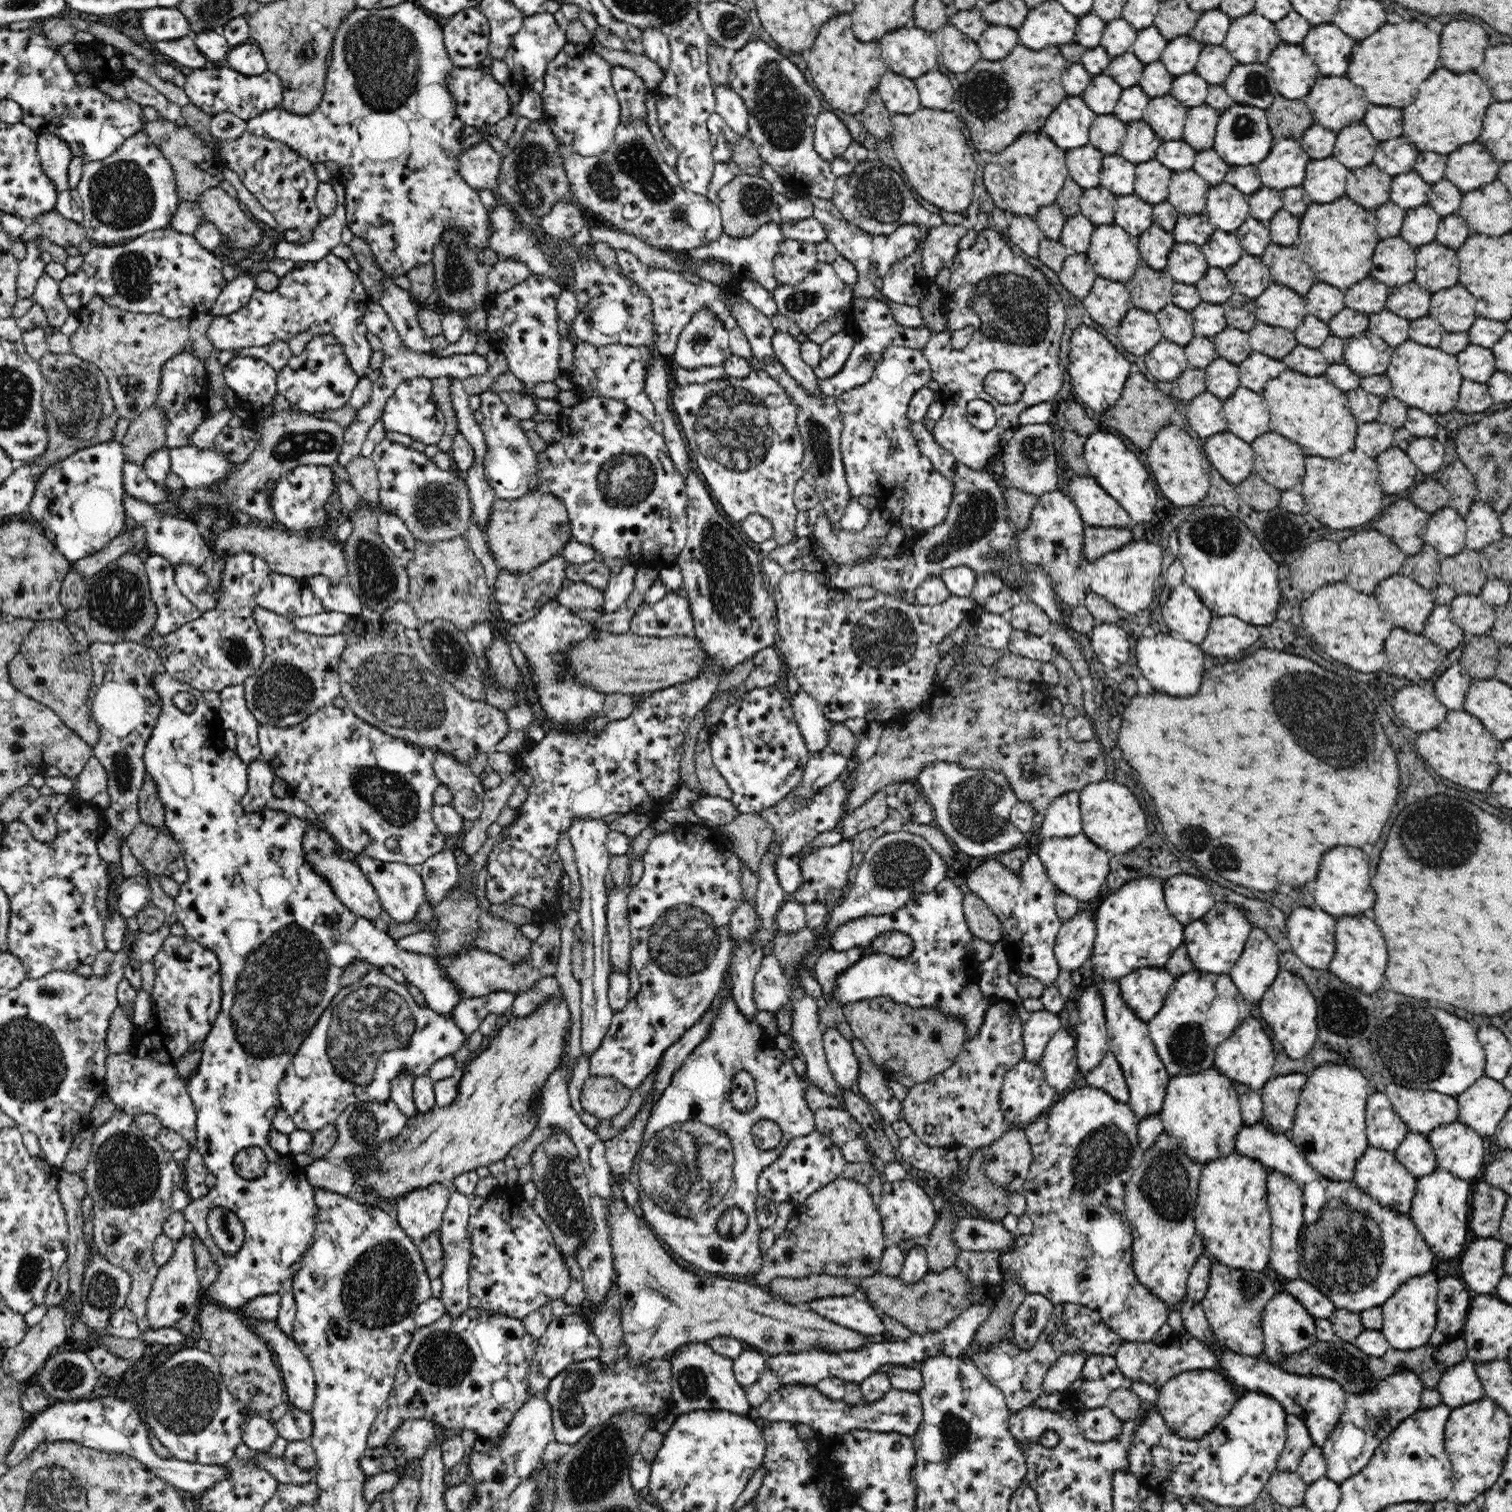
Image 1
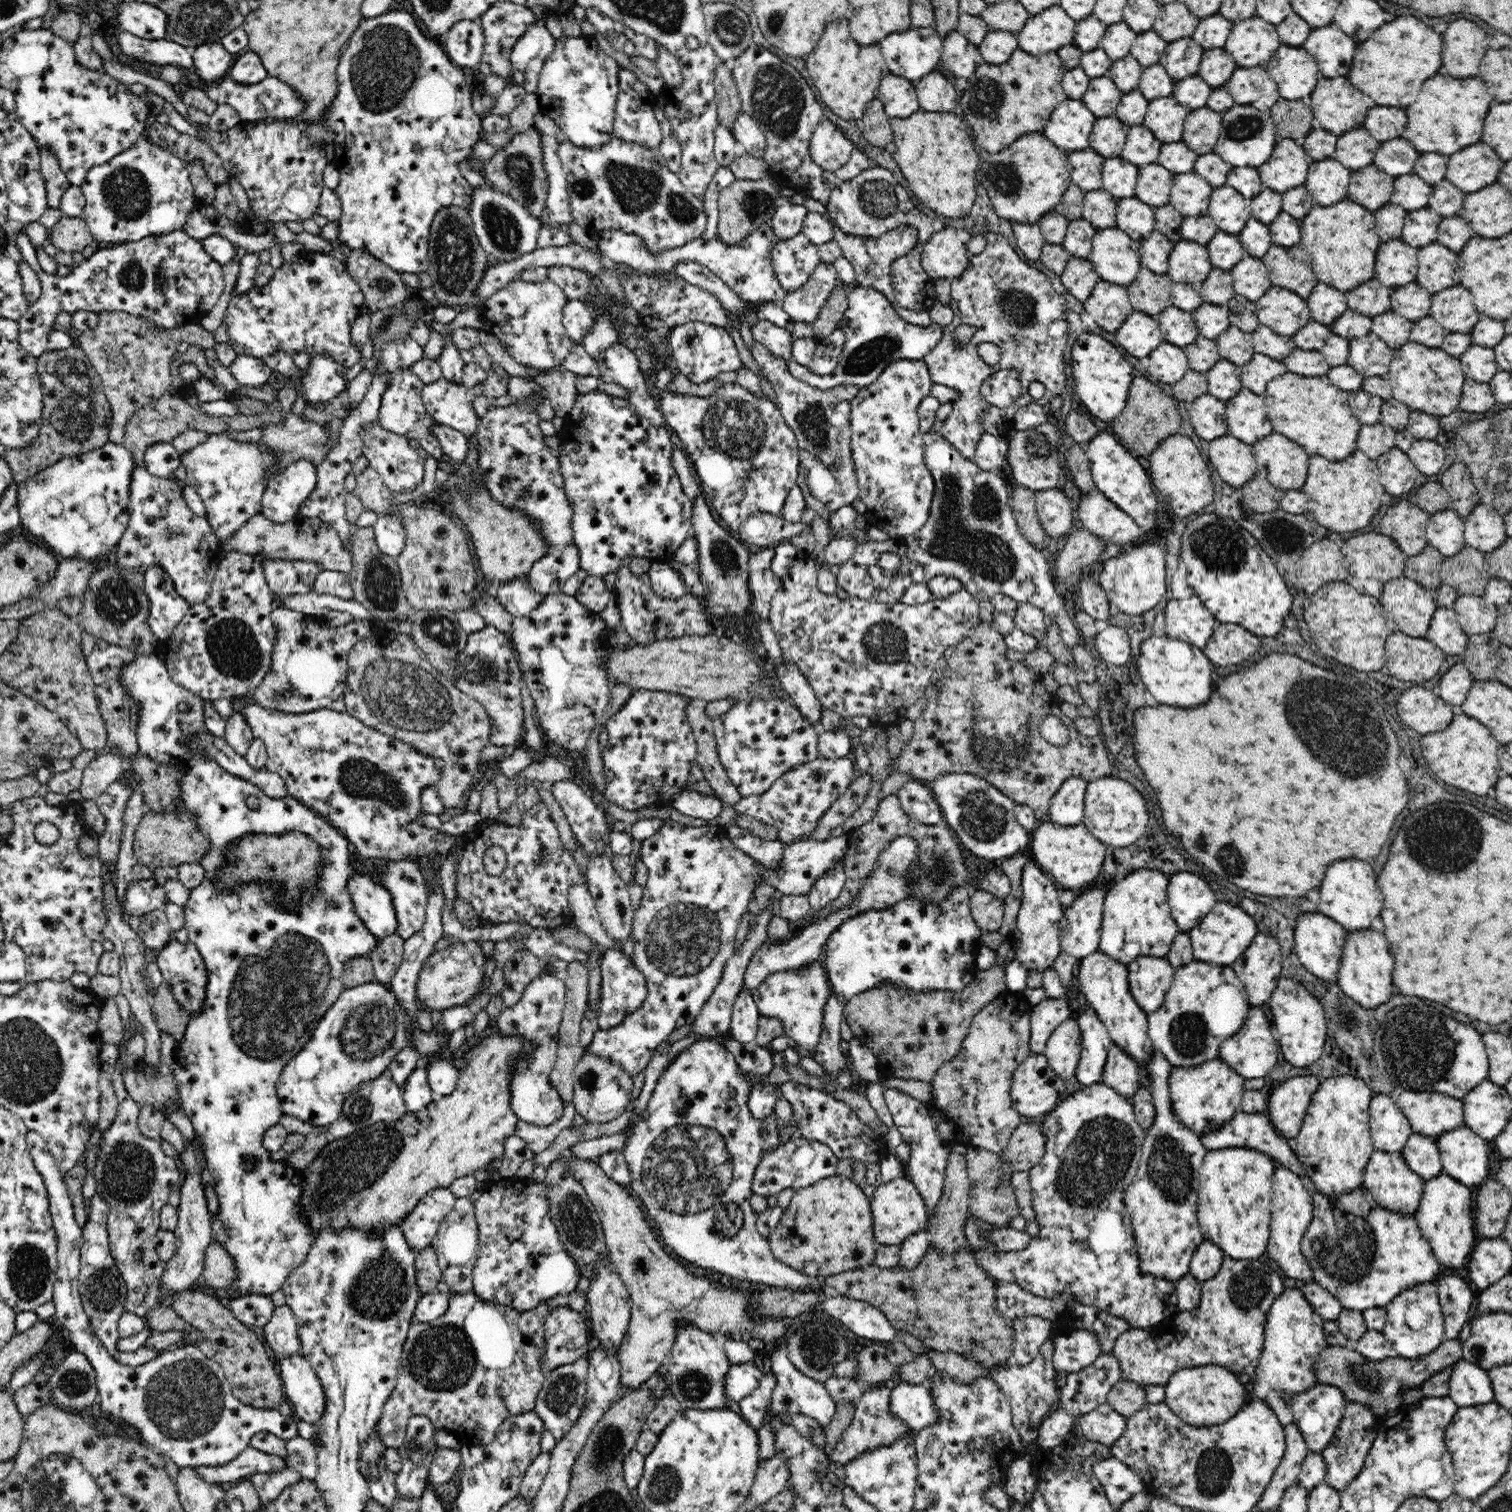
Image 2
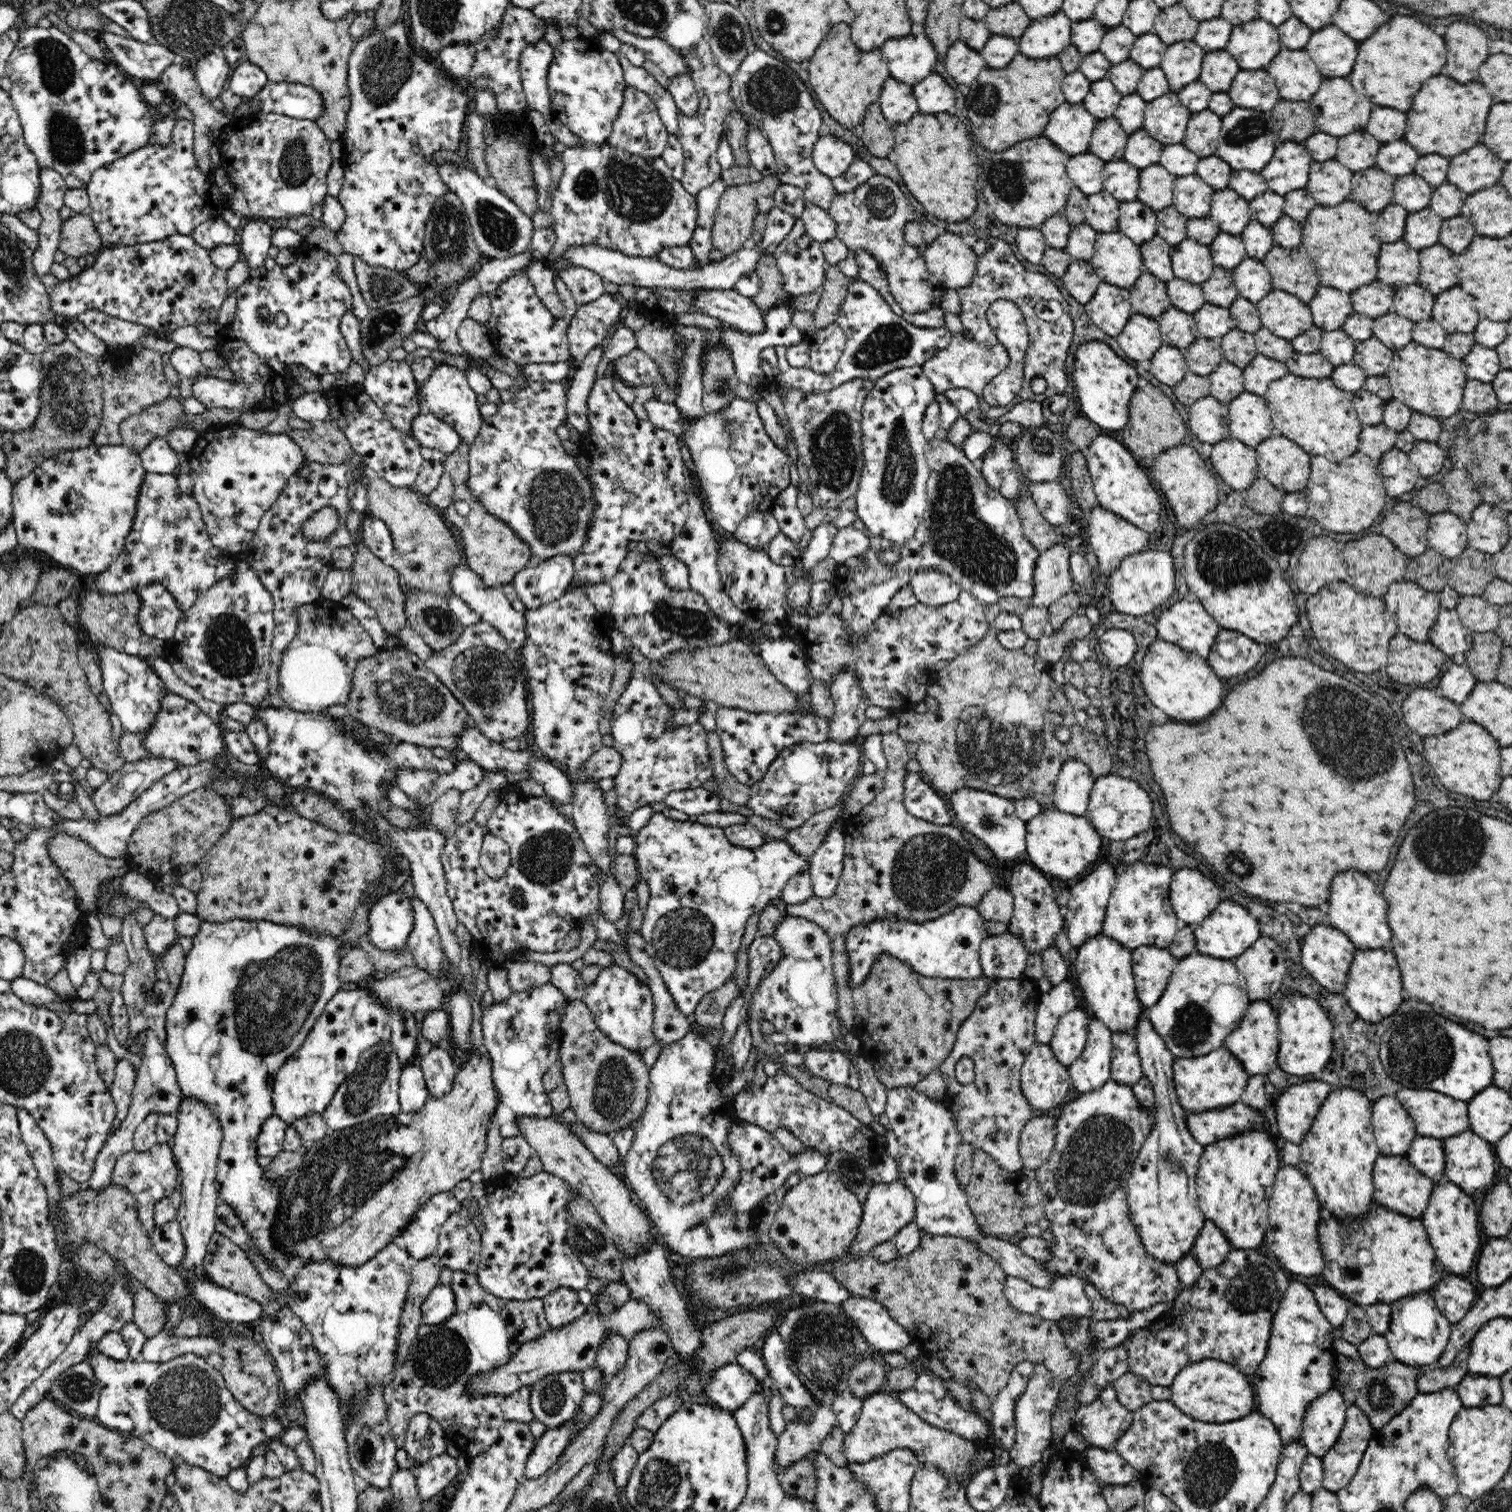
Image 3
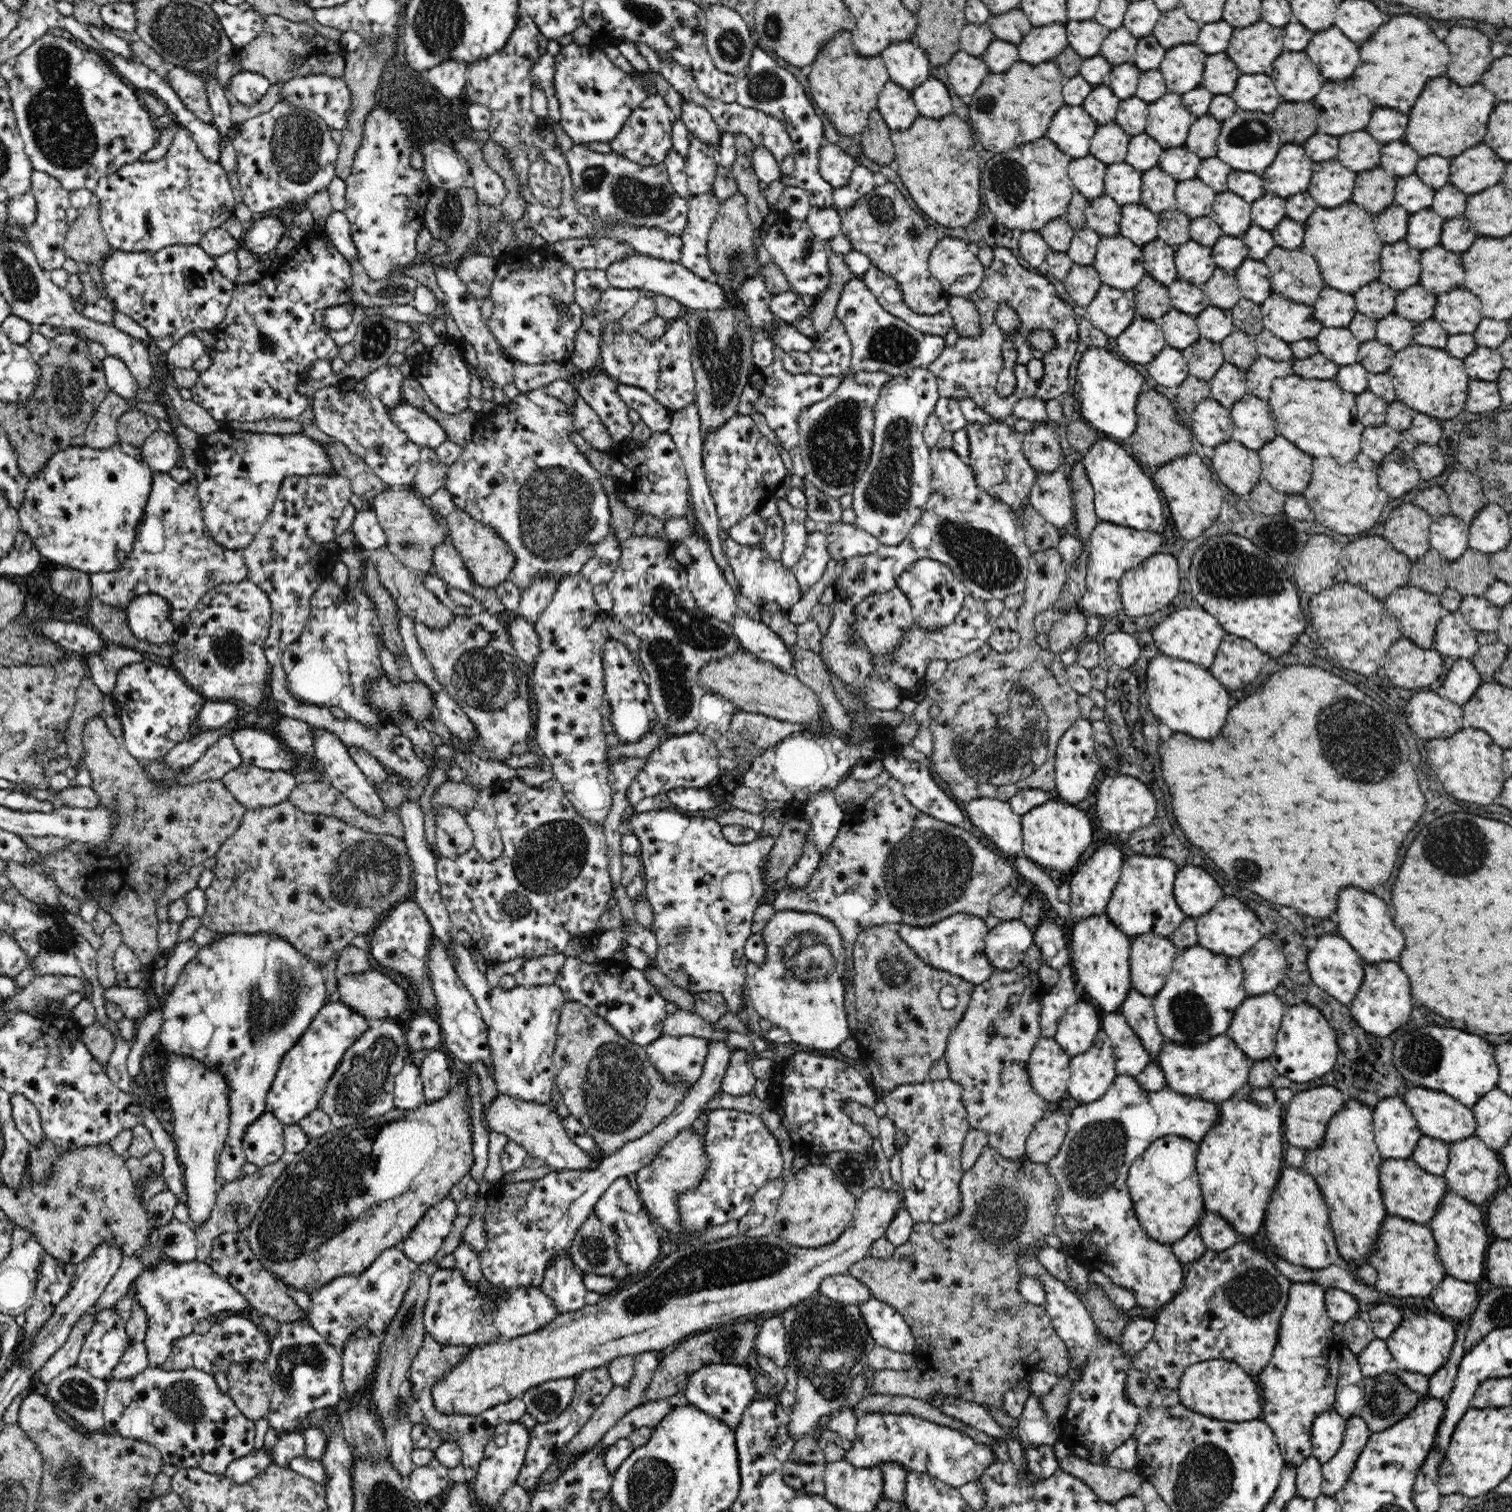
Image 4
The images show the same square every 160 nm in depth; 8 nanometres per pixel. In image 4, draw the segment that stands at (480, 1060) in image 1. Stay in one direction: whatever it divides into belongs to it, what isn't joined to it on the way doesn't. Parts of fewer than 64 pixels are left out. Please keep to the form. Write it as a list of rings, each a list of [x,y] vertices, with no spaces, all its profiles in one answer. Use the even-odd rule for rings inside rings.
[[[462,1085],[450,1091],[445,1097],[433,1103],[422,1103],[418,1108],[414,1109],[412,1114],[406,1114],[404,1110],[394,1108],[392,1114],[386,1113],[384,1118],[392,1120],[386,1124],[377,1123],[369,1119],[359,1120],[350,1126],[342,1128],[333,1128],[326,1134],[316,1139],[310,1138],[306,1148],[299,1152],[292,1162],[286,1166],[282,1175],[274,1182],[270,1188],[268,1195],[263,1199],[260,1209],[256,1212],[254,1220],[250,1223],[250,1227],[246,1232],[247,1242],[254,1256],[261,1263],[267,1264],[274,1278],[280,1283],[284,1283],[286,1288],[296,1289],[306,1294],[310,1294],[314,1289],[319,1289],[330,1281],[339,1276],[358,1276],[364,1272],[374,1260],[385,1252],[388,1248],[401,1247],[402,1243],[410,1232],[414,1230],[418,1221],[426,1212],[449,1197],[452,1187],[454,1187],[464,1176],[469,1175],[470,1169],[474,1165],[474,1157],[472,1157],[472,1125],[470,1125],[470,1117],[468,1117],[468,1105],[466,1105],[466,1089]]]

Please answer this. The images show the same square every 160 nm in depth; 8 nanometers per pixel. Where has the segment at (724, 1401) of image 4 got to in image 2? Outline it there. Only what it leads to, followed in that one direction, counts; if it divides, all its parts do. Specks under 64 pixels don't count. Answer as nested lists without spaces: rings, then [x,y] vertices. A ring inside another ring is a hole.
[[[755,1363],[731,1364],[724,1376],[724,1395],[733,1406],[756,1390],[762,1372]]]

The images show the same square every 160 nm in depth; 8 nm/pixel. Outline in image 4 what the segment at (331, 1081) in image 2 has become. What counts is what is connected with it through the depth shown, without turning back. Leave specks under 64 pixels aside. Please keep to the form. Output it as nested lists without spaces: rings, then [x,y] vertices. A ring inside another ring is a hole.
[[[338,1000],[326,1004],[314,1016],[304,1034],[283,1056],[276,1076],[266,1094],[266,1111],[271,1112],[285,1125],[296,1124],[319,1107],[326,1082],[336,1072],[342,1054],[350,1044],[368,1030],[371,1021],[352,1011]]]

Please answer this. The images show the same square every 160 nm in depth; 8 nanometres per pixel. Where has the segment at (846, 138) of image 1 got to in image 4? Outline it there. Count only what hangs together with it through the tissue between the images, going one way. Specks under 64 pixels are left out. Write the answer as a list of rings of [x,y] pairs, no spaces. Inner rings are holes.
[[[830,143],[820,147],[819,173],[832,188],[848,184],[856,165],[856,161],[840,146]]]

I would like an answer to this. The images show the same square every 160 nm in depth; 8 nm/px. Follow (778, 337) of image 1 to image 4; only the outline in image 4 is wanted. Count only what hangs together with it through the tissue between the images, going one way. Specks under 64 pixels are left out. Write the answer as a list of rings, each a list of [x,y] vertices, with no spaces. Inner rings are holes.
[[[636,253],[623,260],[608,265],[605,270],[609,284],[613,288],[634,289],[640,293],[650,291],[655,295],[664,295],[674,298],[685,309],[685,312],[702,310],[716,310],[728,304],[728,296],[714,281],[706,281],[694,275],[680,262],[668,262],[662,259],[654,259],[650,255]]]

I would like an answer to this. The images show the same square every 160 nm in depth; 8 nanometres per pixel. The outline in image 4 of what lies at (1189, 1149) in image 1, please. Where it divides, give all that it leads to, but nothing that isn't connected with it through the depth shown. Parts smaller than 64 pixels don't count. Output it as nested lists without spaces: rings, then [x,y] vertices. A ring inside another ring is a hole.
[[[1227,1033],[1194,1045],[1182,1045],[1168,1039],[1162,1042],[1158,1063],[1164,1071],[1167,1087],[1184,1096],[1193,1096],[1213,1103],[1228,1100],[1236,1090],[1248,1083],[1253,1066],[1253,1060],[1238,1048]]]

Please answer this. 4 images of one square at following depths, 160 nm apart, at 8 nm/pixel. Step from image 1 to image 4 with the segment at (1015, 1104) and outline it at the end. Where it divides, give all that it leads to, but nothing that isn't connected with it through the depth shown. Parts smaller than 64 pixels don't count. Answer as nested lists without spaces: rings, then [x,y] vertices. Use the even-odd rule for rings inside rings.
[[[1042,1037],[1032,1049],[1027,1071],[1034,1090],[1048,1101],[1063,1098],[1071,1079],[1071,1056],[1055,1037]]]

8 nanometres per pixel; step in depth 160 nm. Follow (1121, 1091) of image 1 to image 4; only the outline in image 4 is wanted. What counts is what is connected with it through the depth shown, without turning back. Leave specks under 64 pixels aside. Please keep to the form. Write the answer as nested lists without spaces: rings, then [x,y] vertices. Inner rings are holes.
[[[1121,1011],[1101,1014],[1101,1028],[1113,1044],[1117,1074],[1135,1077],[1151,1061],[1150,1053]]]

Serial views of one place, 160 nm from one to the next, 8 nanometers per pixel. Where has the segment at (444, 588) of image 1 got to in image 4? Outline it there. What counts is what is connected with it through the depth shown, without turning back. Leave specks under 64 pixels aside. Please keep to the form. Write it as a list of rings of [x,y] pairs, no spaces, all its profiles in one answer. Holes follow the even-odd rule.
[[[394,488],[384,490],[369,500],[367,505],[376,513],[384,535],[386,535],[386,545],[389,551],[403,561],[404,566],[420,576],[435,570],[432,566],[432,550],[434,546],[442,544],[442,540],[447,539],[447,536],[444,534],[444,528],[434,519],[432,509],[424,504],[420,495],[410,494],[401,488]]]

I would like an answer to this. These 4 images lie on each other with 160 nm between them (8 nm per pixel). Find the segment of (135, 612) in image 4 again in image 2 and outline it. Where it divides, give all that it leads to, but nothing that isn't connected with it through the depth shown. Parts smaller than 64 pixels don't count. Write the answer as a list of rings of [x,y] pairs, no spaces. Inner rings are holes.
[[[160,567],[149,568],[144,573],[144,592],[150,601],[148,624],[160,639],[167,639],[173,628],[187,614],[190,603],[174,588],[170,576]]]

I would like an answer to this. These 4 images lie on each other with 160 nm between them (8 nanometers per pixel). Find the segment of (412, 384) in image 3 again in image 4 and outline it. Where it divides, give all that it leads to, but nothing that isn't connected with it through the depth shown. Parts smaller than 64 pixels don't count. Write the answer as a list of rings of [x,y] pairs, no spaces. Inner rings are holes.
[[[382,365],[367,374],[363,381],[370,394],[379,398],[387,408],[402,402],[402,380],[404,376],[398,366]]]

